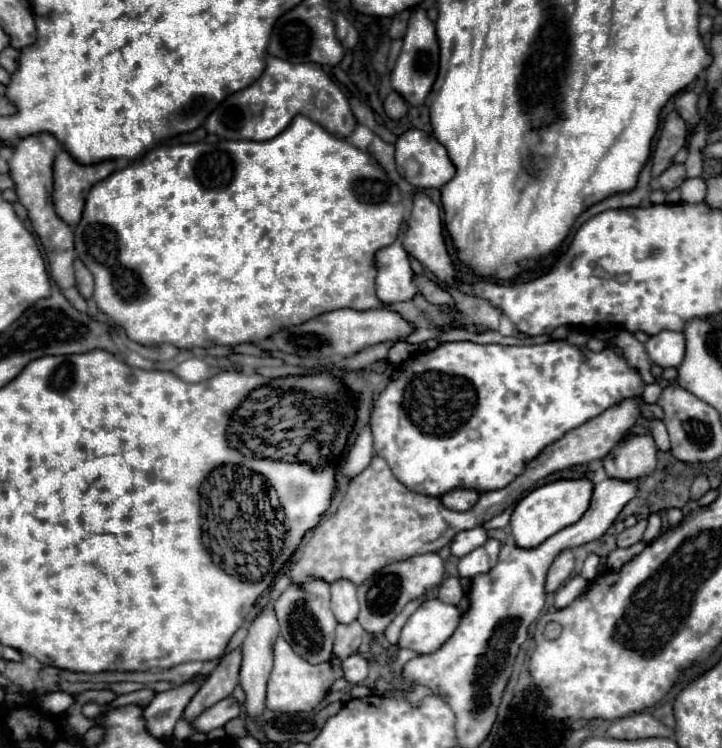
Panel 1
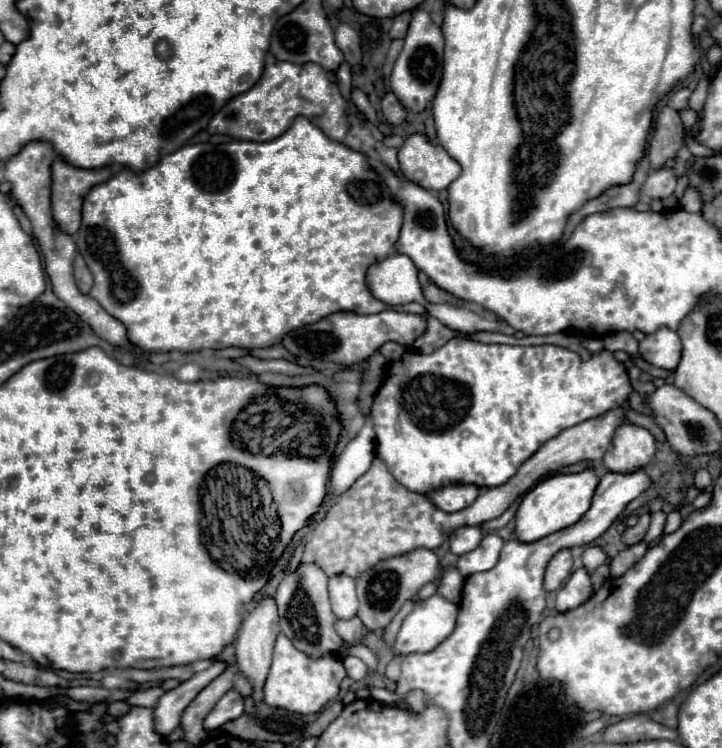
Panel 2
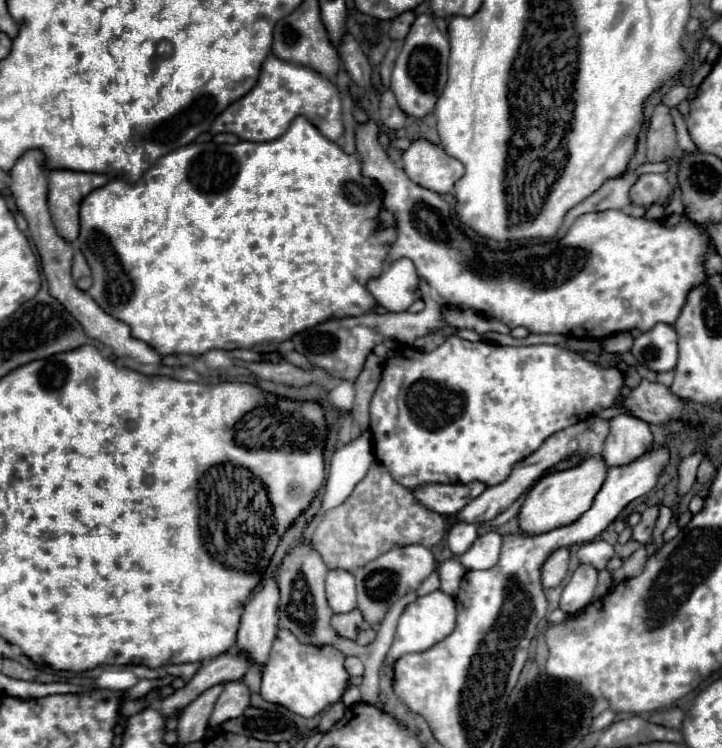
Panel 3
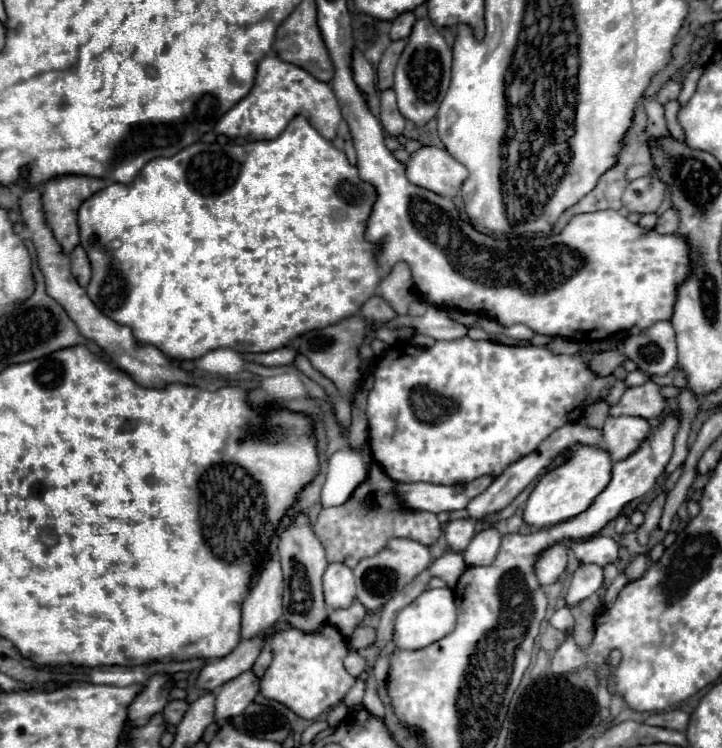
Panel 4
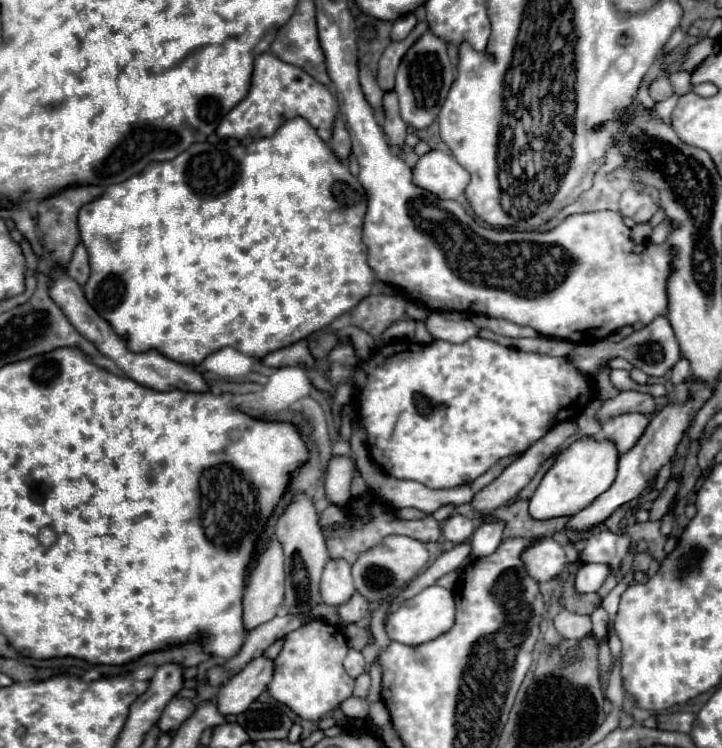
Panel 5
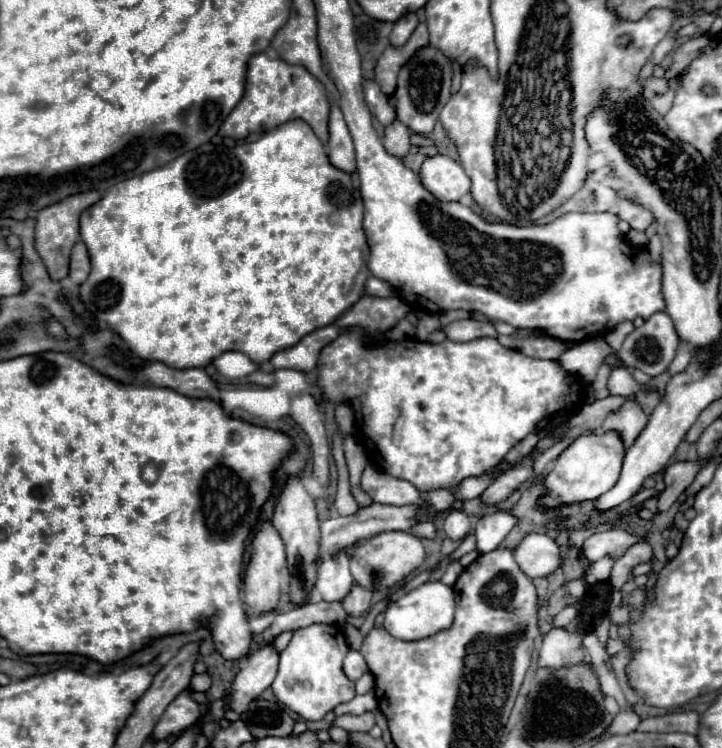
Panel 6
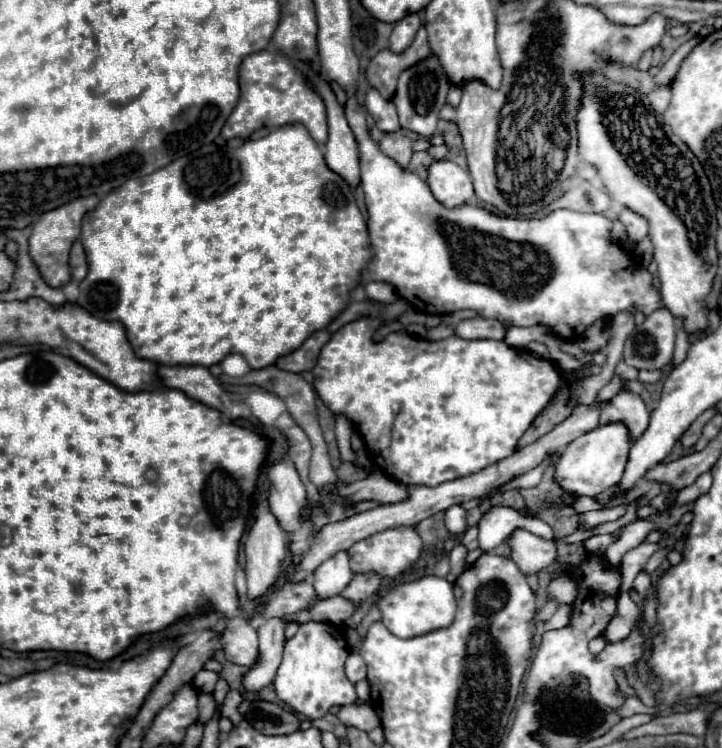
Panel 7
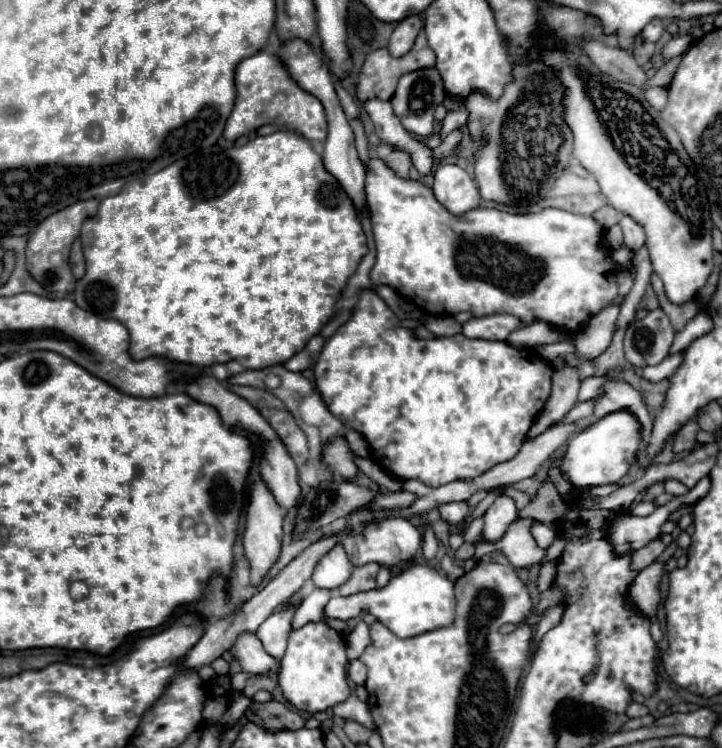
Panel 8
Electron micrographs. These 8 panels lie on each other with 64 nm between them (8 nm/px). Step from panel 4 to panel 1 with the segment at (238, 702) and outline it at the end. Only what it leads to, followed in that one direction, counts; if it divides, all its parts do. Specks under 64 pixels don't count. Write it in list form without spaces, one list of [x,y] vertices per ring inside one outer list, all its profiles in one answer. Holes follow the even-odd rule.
[[[228,696],[224,700],[220,700],[218,704],[214,704],[212,708],[208,708],[204,714],[200,714],[192,726],[198,732],[210,732],[214,728],[222,728],[226,722],[230,722],[232,718],[238,718],[240,714],[240,704],[234,696]]]

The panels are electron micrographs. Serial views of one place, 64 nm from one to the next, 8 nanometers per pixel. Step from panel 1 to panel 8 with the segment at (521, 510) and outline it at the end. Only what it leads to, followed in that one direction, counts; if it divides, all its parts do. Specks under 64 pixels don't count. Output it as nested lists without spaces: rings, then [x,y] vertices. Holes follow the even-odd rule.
[[[610,412],[608,416],[596,420],[568,442],[566,456],[562,460],[564,478],[578,488],[596,484],[614,484],[622,476],[626,476],[632,464],[636,462],[640,442],[642,434],[636,416],[632,416],[632,412]]]

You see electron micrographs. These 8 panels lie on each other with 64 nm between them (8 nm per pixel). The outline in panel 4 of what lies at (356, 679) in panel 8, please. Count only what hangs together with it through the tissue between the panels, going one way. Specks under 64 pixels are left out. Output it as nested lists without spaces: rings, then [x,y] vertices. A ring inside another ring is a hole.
[[[348,652],[348,656],[346,656],[346,660],[344,660],[344,666],[346,666],[346,670],[354,676],[354,678],[358,678],[362,672],[364,672],[364,668],[366,668],[366,660],[358,654],[358,652]]]

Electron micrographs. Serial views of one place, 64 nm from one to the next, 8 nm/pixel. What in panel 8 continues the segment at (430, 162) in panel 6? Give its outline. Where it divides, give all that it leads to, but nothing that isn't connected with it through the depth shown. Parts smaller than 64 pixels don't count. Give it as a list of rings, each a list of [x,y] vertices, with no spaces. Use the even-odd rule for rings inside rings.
[[[440,164],[434,172],[432,190],[436,200],[454,216],[462,216],[464,212],[480,206],[476,182],[458,164]]]

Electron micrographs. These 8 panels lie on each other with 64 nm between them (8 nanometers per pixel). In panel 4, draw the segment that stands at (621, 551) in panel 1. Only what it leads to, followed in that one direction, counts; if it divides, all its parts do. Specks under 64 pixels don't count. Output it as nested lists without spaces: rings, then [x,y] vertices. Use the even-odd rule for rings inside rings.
[[[638,556],[636,560],[632,560],[630,562],[630,566],[626,568],[626,574],[630,576],[630,580],[638,580],[640,576],[644,576],[644,572],[648,570],[648,558],[644,558],[644,556]]]

